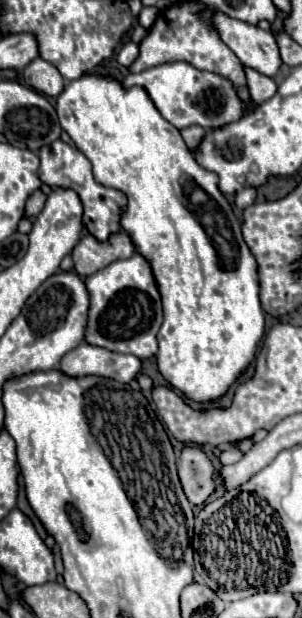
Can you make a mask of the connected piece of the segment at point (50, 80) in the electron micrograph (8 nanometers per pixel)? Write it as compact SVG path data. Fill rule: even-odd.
M35 58L33 62L29 62L21 74L27 86L45 96L57 96L65 86L65 80L59 70L43 58Z

